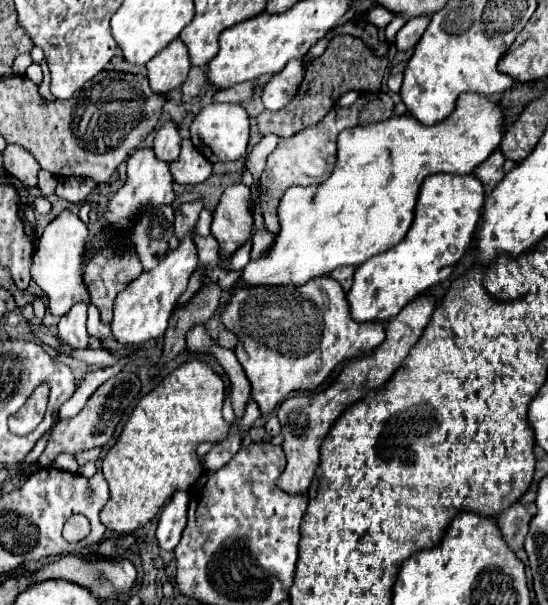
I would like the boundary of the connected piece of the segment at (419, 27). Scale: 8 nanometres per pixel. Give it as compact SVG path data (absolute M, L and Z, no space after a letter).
M420 16L420 18L408 20L408 22L402 26L402 30L398 32L398 36L396 36L396 48L398 48L398 50L414 48L416 42L420 40L420 36L424 34L428 22L430 22L428 16Z

